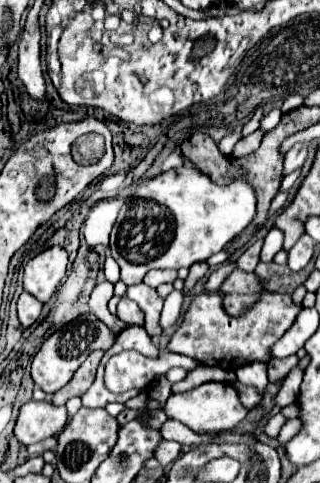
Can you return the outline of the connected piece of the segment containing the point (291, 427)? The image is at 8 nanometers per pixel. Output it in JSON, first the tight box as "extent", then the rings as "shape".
{"extent":[277,418,302,446],"shape":[[[299,418],[288,419],[277,437],[279,443],[284,446],[301,428],[302,423]]]}

